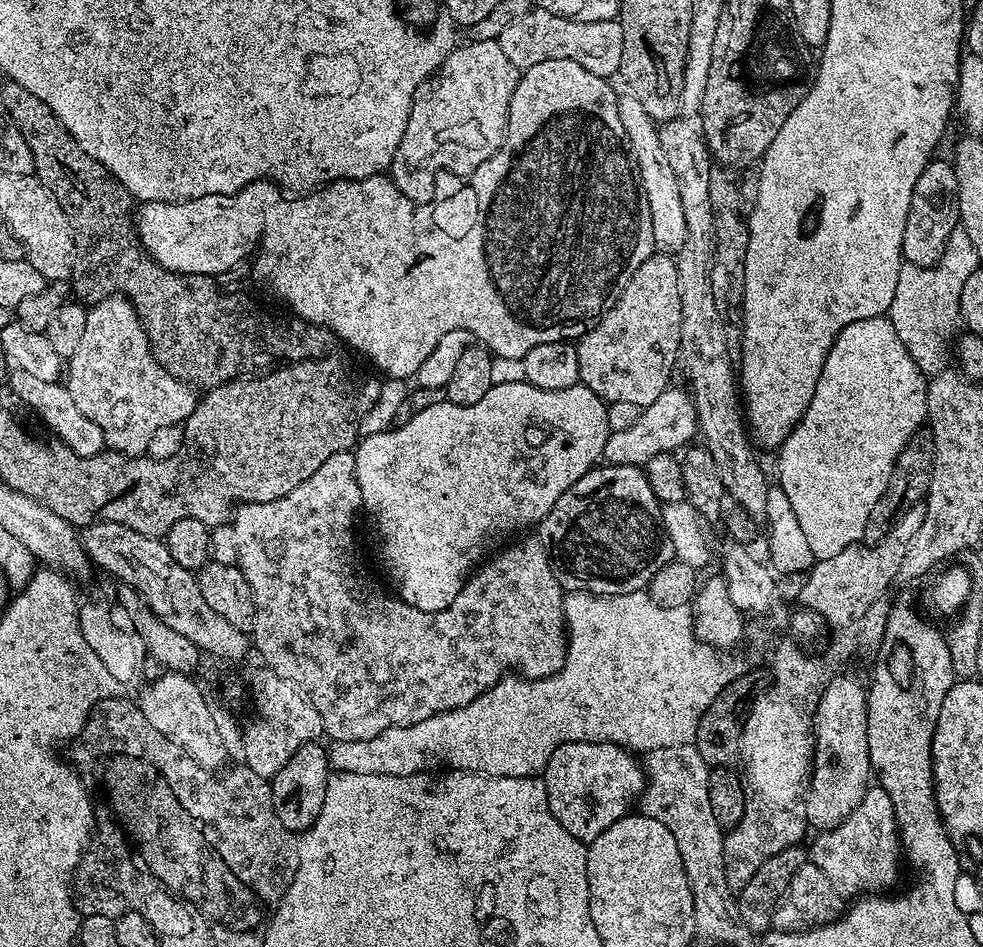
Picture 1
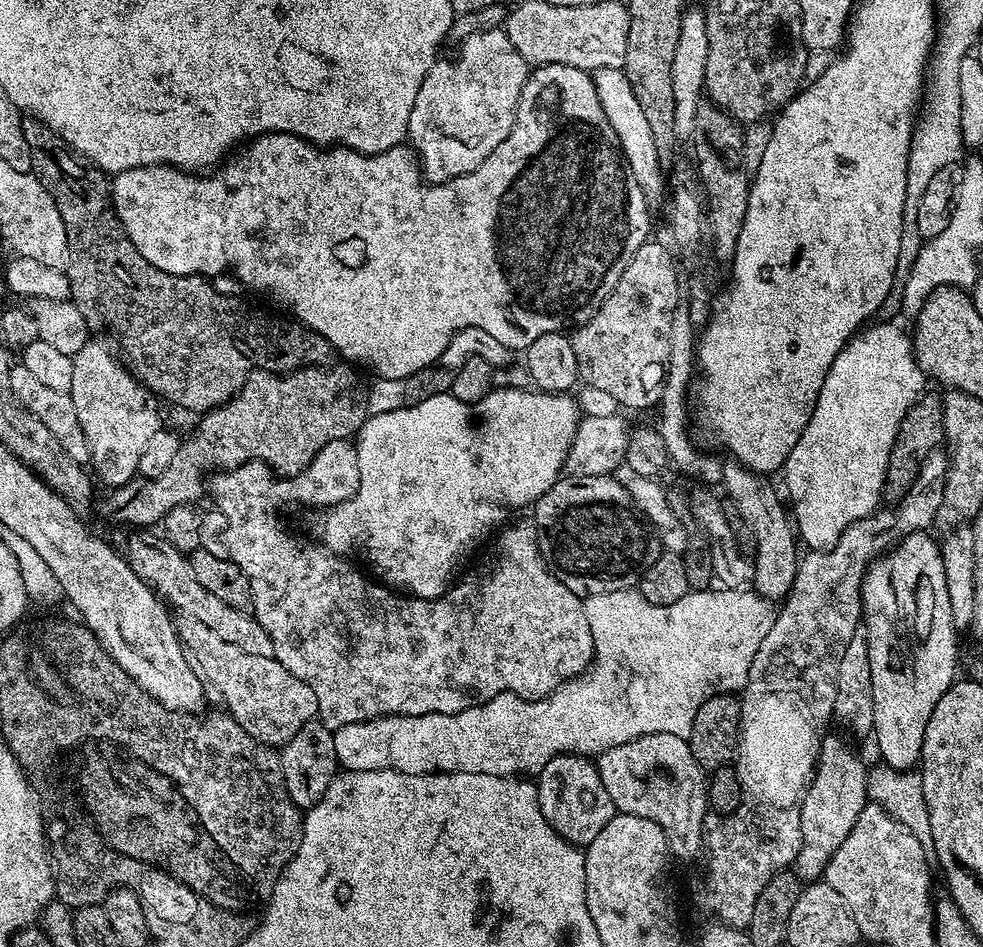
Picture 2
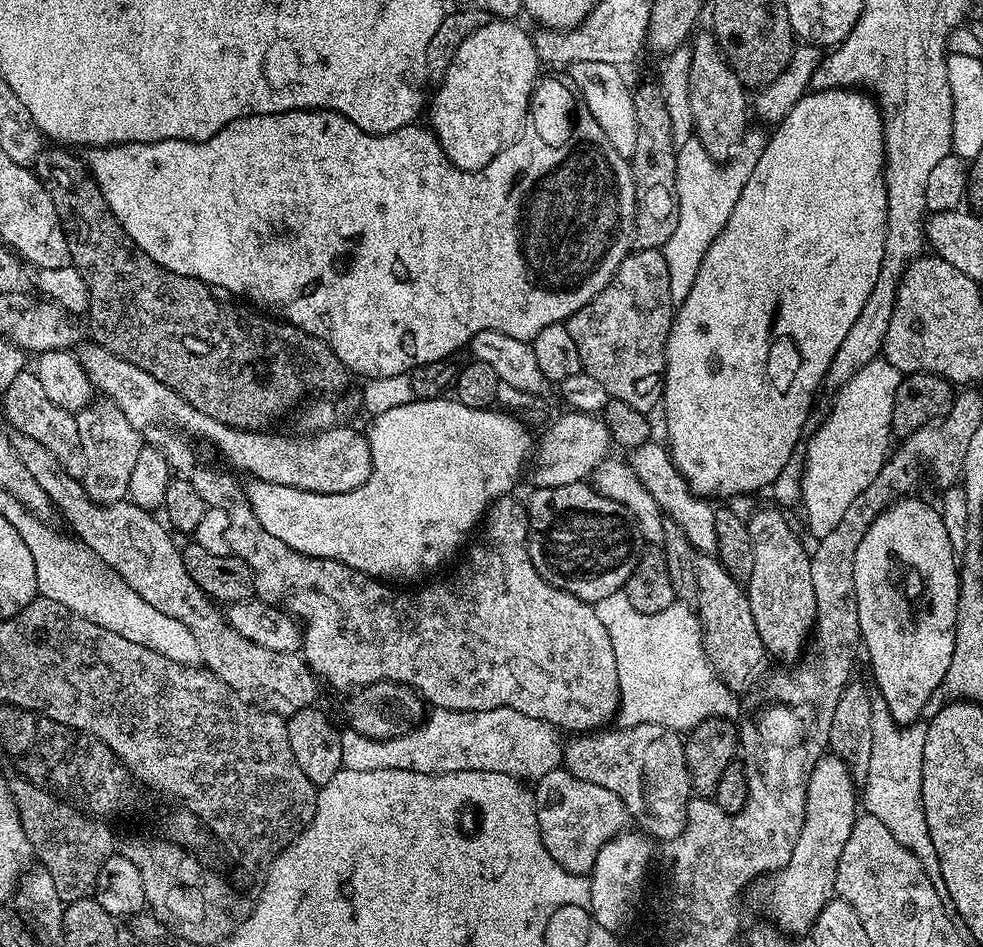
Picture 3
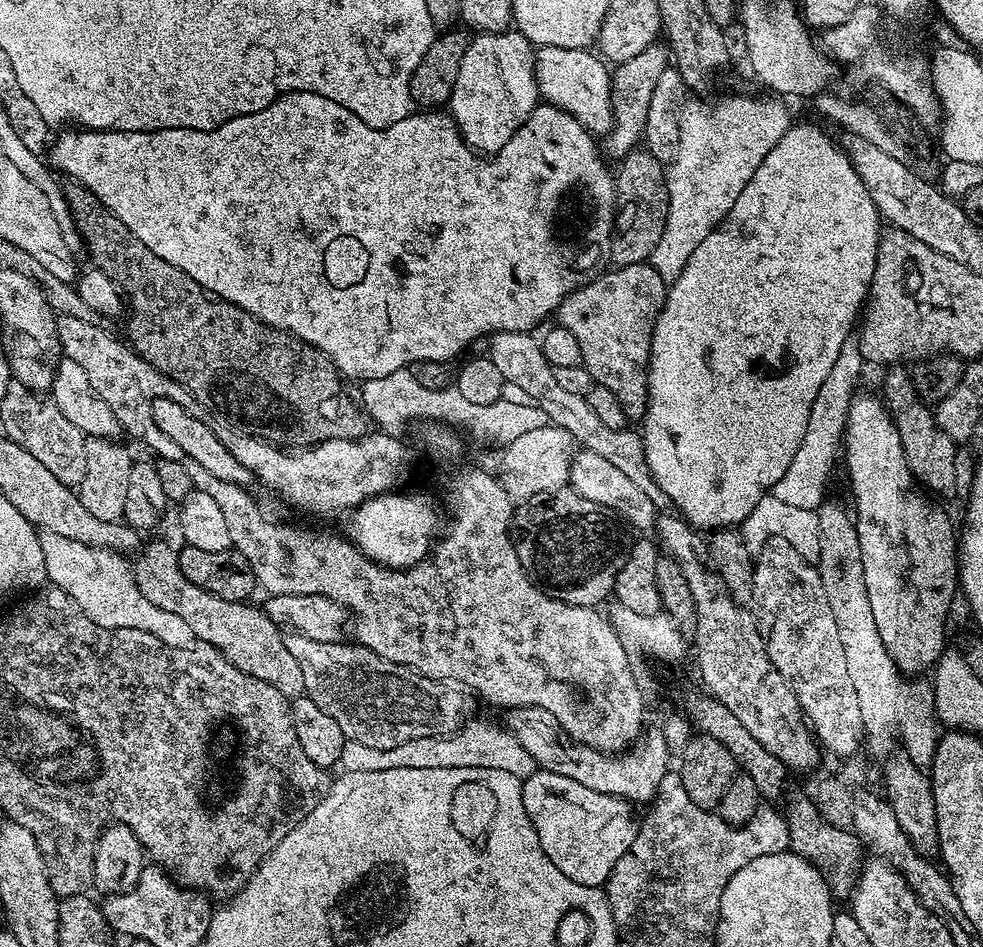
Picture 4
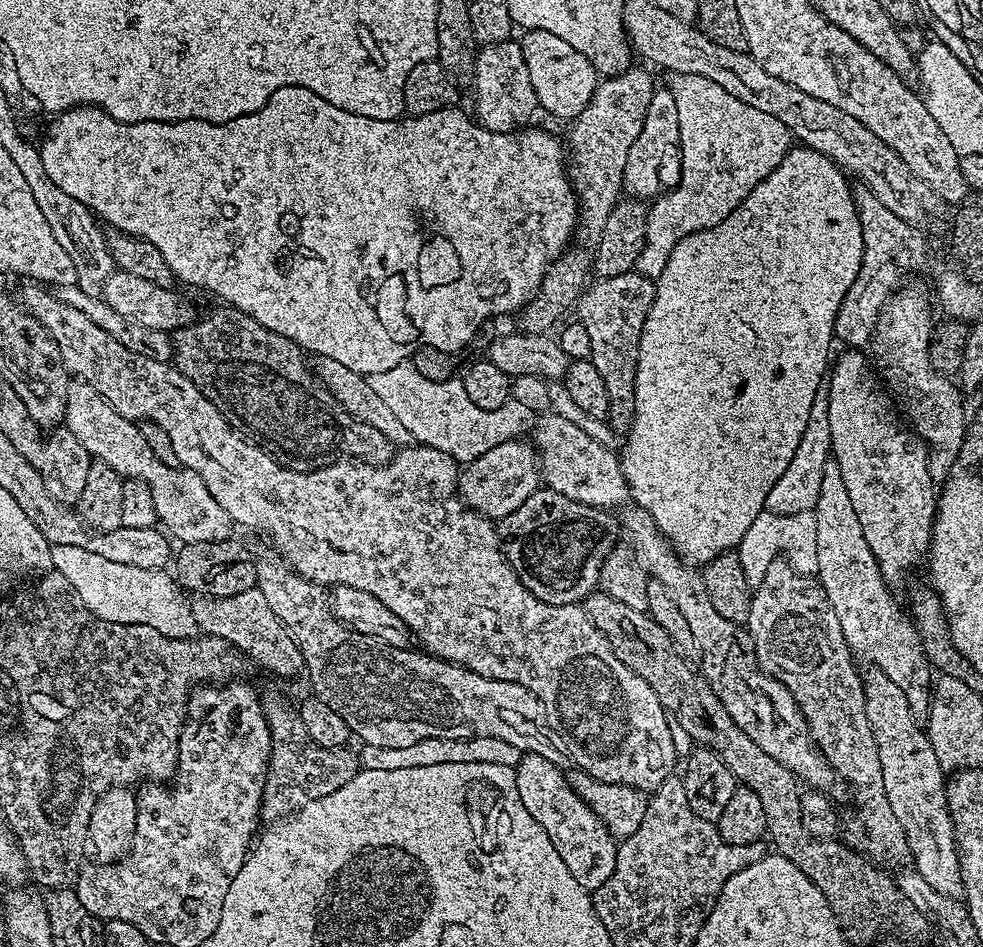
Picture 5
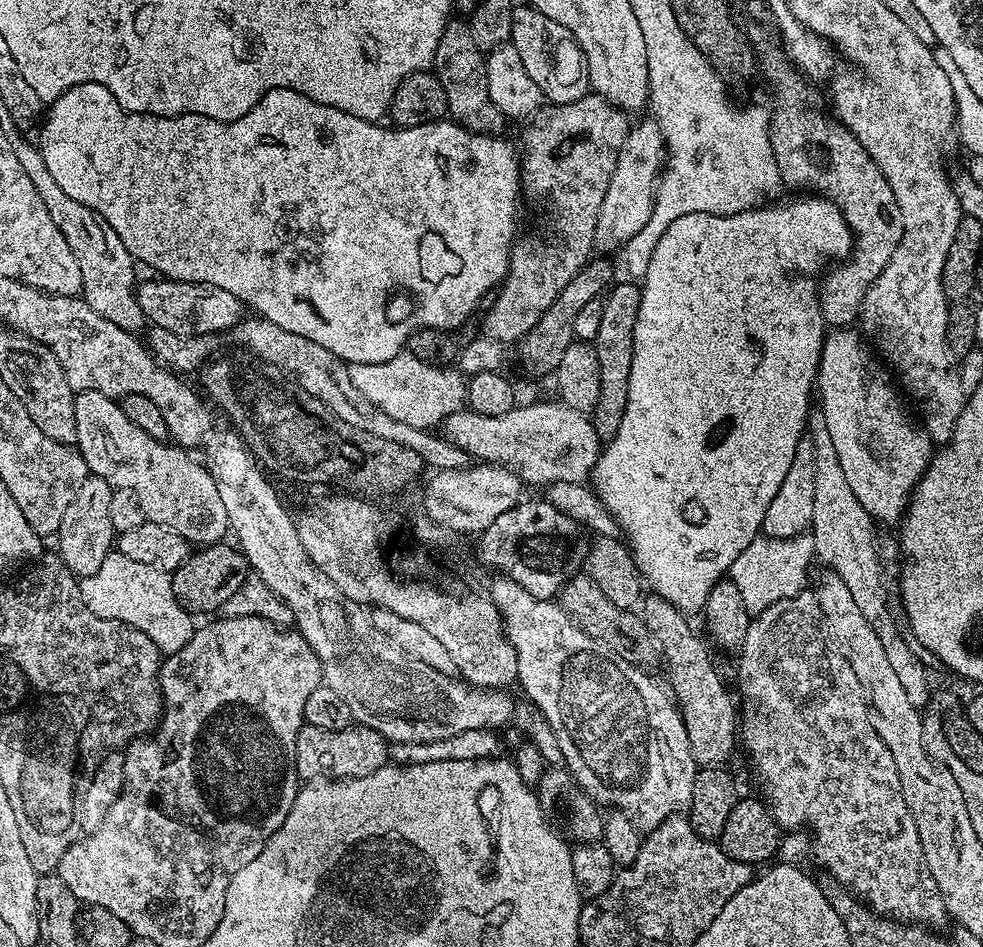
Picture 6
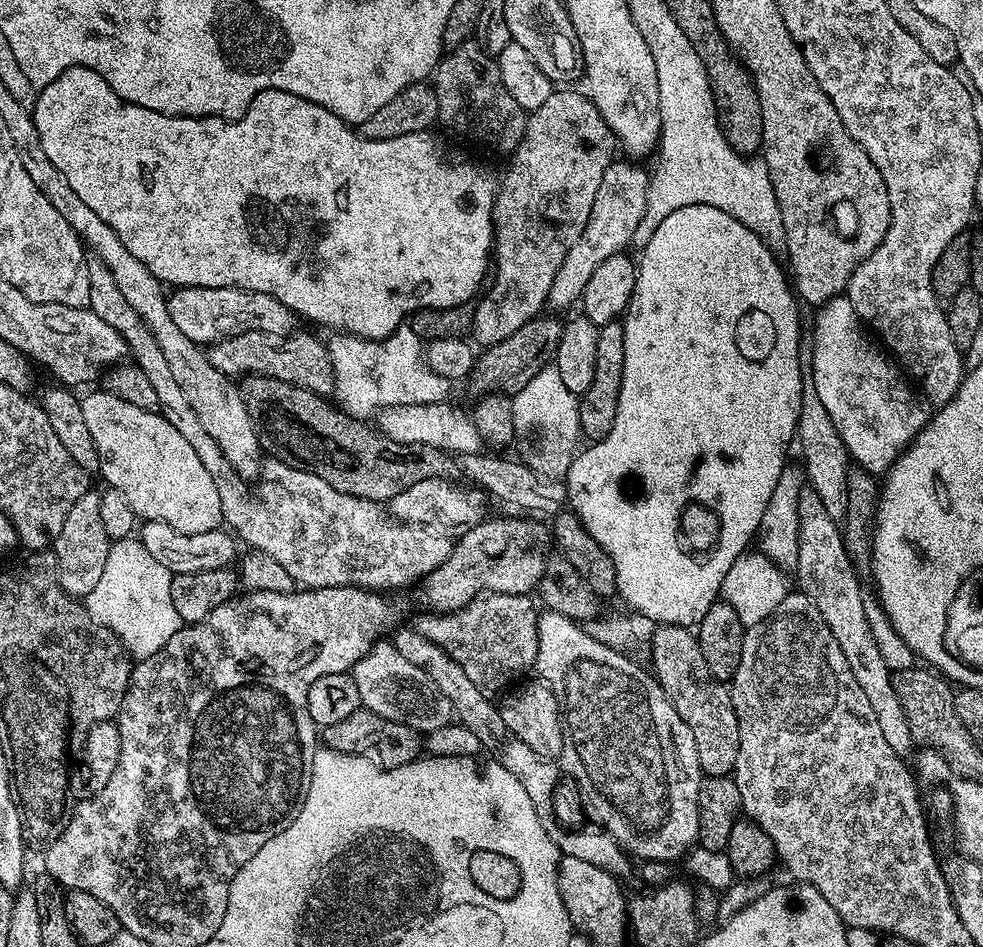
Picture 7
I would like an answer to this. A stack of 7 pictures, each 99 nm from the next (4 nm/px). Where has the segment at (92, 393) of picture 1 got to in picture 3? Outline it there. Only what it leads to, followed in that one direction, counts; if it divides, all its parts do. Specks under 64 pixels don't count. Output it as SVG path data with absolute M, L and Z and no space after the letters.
M107 398L93 399L88 407L75 413L75 417L84 455L82 483L86 494L90 494L96 504L113 504L125 499L130 486L130 473L134 471L134 461L138 459L142 447L138 430L130 426L129 419L114 401Z

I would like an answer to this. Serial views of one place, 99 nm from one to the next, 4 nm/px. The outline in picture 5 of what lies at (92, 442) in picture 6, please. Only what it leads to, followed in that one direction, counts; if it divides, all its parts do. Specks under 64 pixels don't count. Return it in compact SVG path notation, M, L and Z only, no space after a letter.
M79 379L71 381L63 423L66 431L86 446L93 461L110 466L110 470L117 472L124 480L141 480L150 486L157 521L169 537L177 536L181 545L218 542L233 535L234 523L230 514L216 503L202 478L186 467L171 468L164 462L158 462L150 446L146 446L146 438L142 438L140 424L116 413L110 402L93 386Z

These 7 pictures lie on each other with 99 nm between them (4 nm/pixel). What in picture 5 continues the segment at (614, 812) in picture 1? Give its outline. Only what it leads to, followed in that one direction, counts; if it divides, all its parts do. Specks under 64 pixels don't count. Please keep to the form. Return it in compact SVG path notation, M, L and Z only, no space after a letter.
M526 752L521 755L514 771L522 806L526 806L532 817L548 831L554 850L558 850L562 862L566 862L566 870L574 874L574 882L589 890L602 886L602 882L614 874L618 841L598 814L570 788L565 769L554 762L546 762L542 754Z

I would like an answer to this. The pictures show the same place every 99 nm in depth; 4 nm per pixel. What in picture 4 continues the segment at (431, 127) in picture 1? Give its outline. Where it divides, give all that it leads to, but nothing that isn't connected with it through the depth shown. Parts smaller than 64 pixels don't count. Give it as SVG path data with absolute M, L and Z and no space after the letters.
M515 30L473 35L460 56L454 94L446 105L456 129L464 137L465 142L480 154L494 154L502 150L502 146L506 146L506 142L510 142L510 138L514 138L517 130L528 121L528 116L535 110L537 103L534 45L521 32Z

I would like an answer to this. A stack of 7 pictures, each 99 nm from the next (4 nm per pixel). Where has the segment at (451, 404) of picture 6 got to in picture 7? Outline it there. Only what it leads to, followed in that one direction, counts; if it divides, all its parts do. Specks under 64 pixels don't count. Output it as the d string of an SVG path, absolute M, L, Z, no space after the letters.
M405 322L394 329L385 340L363 340L351 334L336 334L333 340L327 341L330 362L332 363L332 382L334 400L341 412L347 416L368 418L368 415L379 413L382 408L390 406L414 406L415 404L438 404L450 388L450 382L428 368L426 352L418 334L414 334L411 323Z

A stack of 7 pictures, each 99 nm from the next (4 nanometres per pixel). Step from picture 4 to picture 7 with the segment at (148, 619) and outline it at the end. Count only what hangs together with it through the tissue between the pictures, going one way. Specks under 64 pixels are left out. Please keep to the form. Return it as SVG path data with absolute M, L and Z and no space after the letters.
M139 538L118 540L106 554L106 567L102 570L94 590L86 598L90 618L106 626L124 644L133 661L139 662L158 654L182 626L175 618L160 620L171 609L170 586L174 573L152 557Z

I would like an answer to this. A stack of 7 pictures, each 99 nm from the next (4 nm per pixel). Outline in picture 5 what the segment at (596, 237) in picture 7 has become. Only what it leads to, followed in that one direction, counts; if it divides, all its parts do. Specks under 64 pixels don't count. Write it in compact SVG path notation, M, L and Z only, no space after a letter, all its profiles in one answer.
M657 87L650 98L650 110L646 110L642 122L642 134L634 138L634 146L630 146L630 154L626 154L626 170L624 171L623 191L632 198L656 198L665 190L676 187L680 178L680 135L678 134L678 106L674 103L671 87Z

